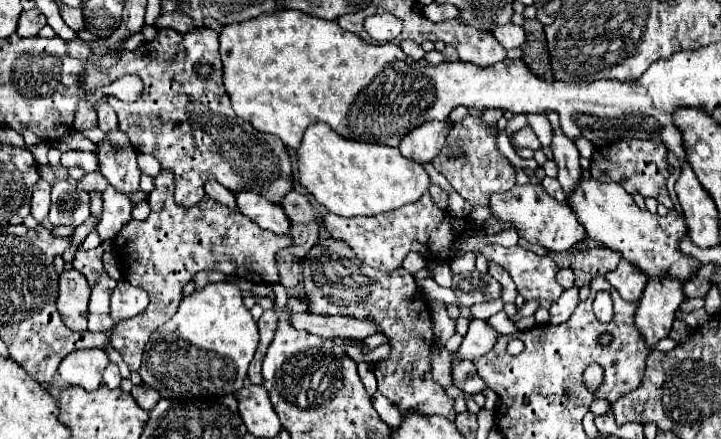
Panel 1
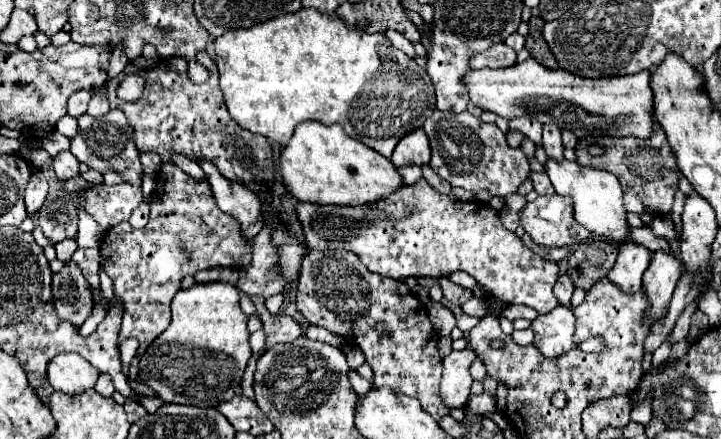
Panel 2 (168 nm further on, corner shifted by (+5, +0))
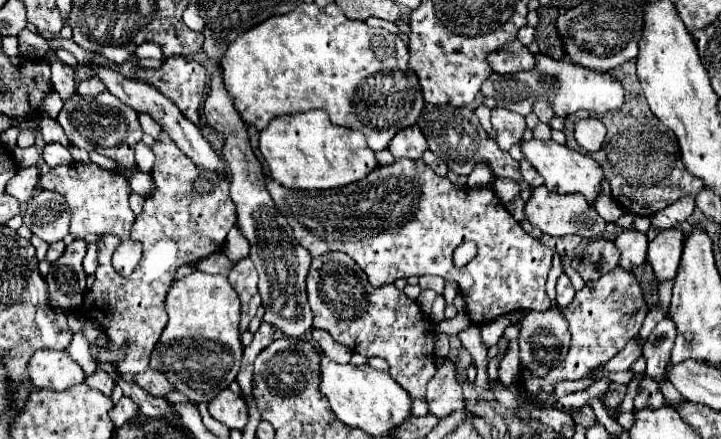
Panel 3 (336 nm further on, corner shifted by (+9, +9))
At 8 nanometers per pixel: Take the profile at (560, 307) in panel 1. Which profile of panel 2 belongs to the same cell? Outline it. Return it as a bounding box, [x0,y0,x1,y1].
[532,305,574,357]

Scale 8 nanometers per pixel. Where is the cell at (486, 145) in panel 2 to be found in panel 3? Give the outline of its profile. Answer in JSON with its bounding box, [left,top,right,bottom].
[416,104,522,182]

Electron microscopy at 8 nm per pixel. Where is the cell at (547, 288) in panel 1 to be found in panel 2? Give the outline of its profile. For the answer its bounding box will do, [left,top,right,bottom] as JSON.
[296,179,558,313]

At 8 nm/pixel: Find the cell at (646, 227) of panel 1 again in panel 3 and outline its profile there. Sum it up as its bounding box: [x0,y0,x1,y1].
[520,140,604,204]

